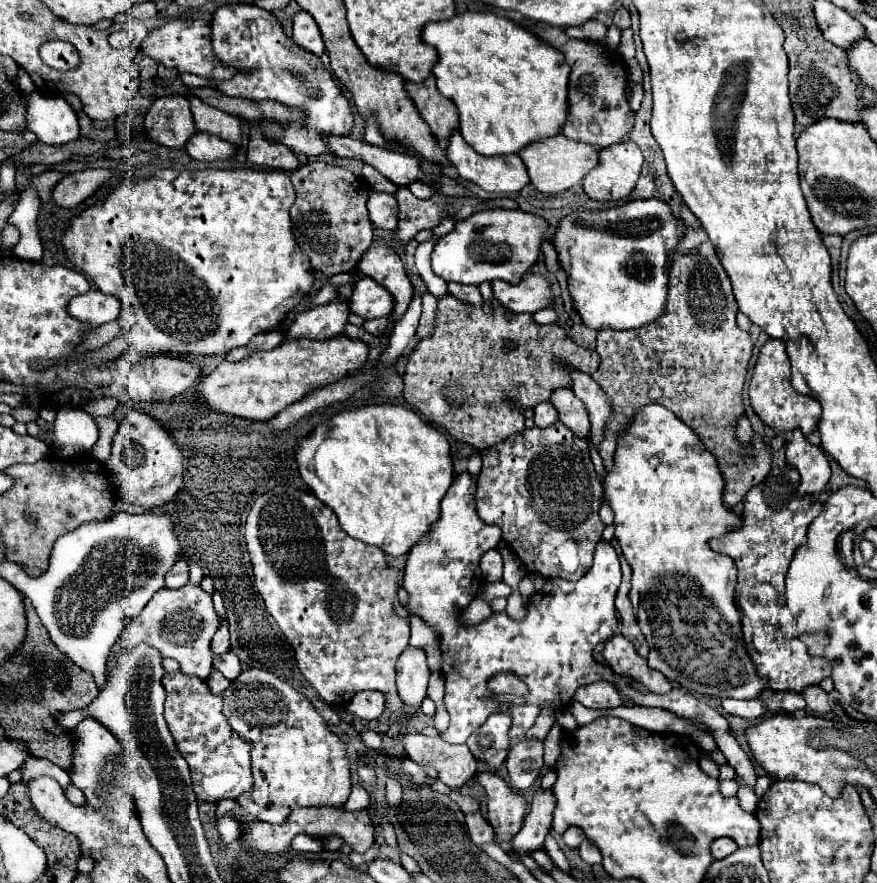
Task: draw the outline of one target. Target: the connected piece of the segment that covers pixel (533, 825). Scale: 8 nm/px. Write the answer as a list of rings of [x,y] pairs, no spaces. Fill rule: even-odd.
[[[538,789],[534,793],[534,801],[530,805],[530,813],[526,815],[526,821],[522,829],[512,839],[512,845],[518,853],[530,853],[534,849],[540,849],[550,825],[552,825],[552,813],[556,807],[556,799],[552,789]]]

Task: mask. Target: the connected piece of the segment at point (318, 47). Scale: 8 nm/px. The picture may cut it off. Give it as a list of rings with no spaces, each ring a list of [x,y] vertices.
[[[300,11],[294,15],[294,31],[292,31],[292,39],[298,47],[310,51],[312,55],[320,57],[324,55],[324,39],[322,33],[318,31],[318,25],[314,23],[314,19],[306,13]]]

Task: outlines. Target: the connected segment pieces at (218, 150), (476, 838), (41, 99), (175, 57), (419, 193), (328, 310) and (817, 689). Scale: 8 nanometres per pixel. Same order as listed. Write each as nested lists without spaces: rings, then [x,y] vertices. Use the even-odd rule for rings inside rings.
[[[196,131],[190,137],[190,143],[186,143],[186,151],[190,157],[194,157],[198,161],[222,161],[222,159],[228,159],[236,149],[230,143],[226,143],[214,135]]]
[[[480,811],[472,813],[472,815],[466,815],[466,827],[468,827],[468,833],[470,833],[472,841],[478,847],[482,847],[484,843],[492,843],[494,841],[494,829],[482,819]]]
[[[32,93],[28,99],[28,129],[46,145],[64,145],[80,137],[78,117],[62,97]]]
[[[174,19],[160,29],[154,29],[146,35],[146,41],[140,43],[140,51],[150,59],[162,63],[166,69],[176,69],[180,73],[194,73],[204,79],[232,79],[236,75],[234,67],[226,67],[210,47],[210,21],[206,19]],[[206,55],[212,59],[208,61]]]
[[[418,181],[418,183],[412,183],[410,187],[408,187],[418,199],[430,199],[432,195],[434,195],[434,191],[432,191],[432,187],[430,185],[426,185],[426,183],[422,183],[422,181]]]
[[[336,297],[326,305],[318,305],[310,311],[304,311],[288,329],[288,339],[330,339],[344,331],[350,317],[350,301]]]
[[[814,685],[814,687],[806,689],[806,691],[802,691],[802,697],[806,699],[808,707],[814,709],[814,713],[818,713],[818,715],[826,715],[826,713],[830,713],[828,695],[826,695],[826,691],[824,691],[820,685]]]

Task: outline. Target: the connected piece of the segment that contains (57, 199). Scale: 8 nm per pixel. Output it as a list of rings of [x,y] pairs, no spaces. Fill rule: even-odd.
[[[84,169],[72,175],[66,175],[52,191],[52,199],[56,205],[74,209],[92,197],[104,183],[112,179],[110,169]]]

